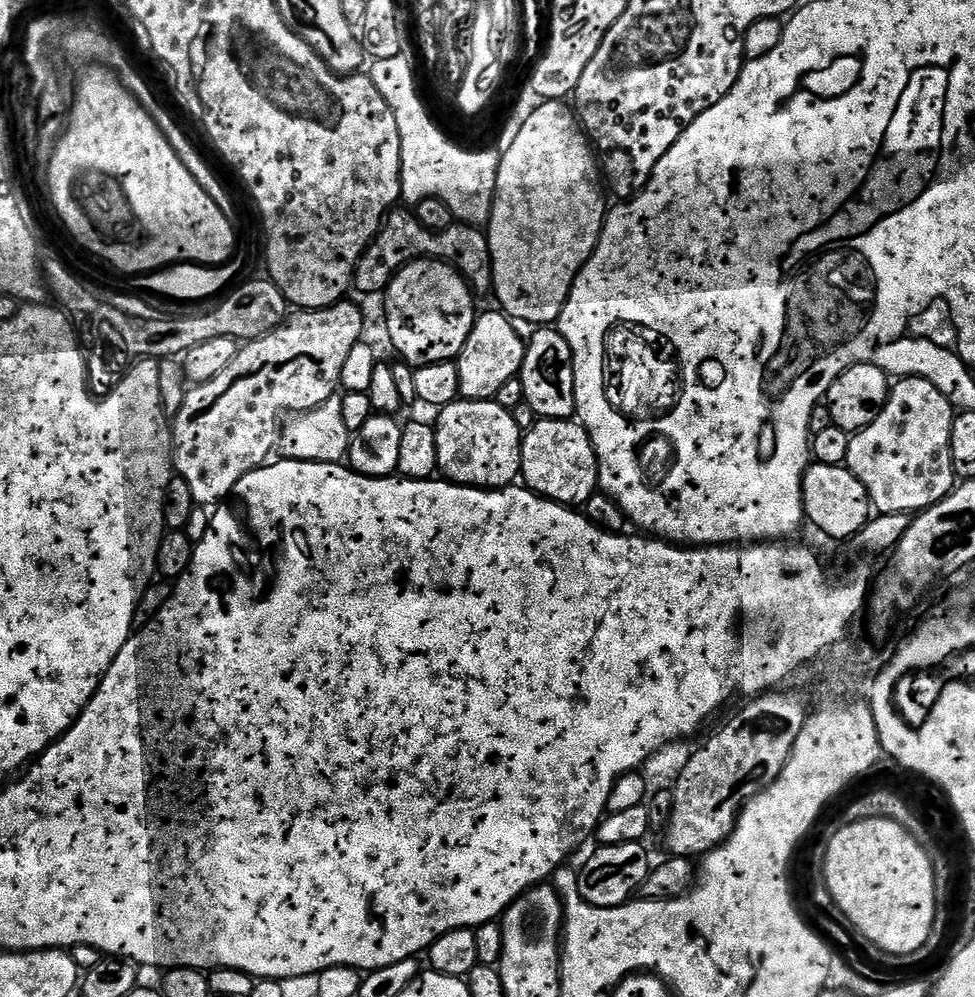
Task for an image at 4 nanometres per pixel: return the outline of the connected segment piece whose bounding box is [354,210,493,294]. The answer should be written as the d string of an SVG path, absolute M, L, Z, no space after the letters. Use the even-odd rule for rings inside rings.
M396 210L385 219L376 239L356 263L354 288L357 293L381 292L392 283L393 276L414 260L431 258L451 264L465 280L473 293L480 294L493 287L492 255L487 235L479 227L463 222L454 222L446 230L431 232L411 211Z

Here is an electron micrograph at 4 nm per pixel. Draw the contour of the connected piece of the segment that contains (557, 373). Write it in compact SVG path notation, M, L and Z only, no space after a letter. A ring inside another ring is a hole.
M540 326L536 332L526 340L524 349L524 361L520 367L518 379L524 391L524 403L530 406L530 410L536 412L537 417L546 420L570 420L575 417L576 407L574 406L574 366L570 346L566 346L566 338L562 338L559 330L552 326Z

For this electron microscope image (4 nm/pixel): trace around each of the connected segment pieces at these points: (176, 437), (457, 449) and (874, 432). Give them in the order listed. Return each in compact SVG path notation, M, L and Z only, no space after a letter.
M341 302L331 304L329 308L300 310L295 315L273 332L245 343L234 362L230 362L222 374L210 378L210 382L189 387L185 391L182 408L170 424L172 467L175 475L181 476L186 486L190 486L190 494L194 494L197 505L216 506L227 501L243 476L269 463L271 456L268 455L277 451L280 442L280 415L283 412L309 412L311 408L317 408L337 395L342 365L346 363L350 350L361 343L363 314L358 304Z
M461 398L439 409L437 416L440 417L434 420L438 442L436 467L451 483L489 490L499 490L517 483L522 433L511 411L496 404L495 399Z
M917 376L897 379L891 385L884 409L862 431L855 433L850 442L846 466L862 482L864 493L875 511L880 514L907 512L919 514L951 494L958 483L950 454L950 430L957 418L954 405L934 386Z

